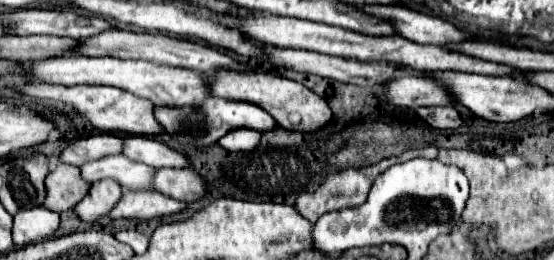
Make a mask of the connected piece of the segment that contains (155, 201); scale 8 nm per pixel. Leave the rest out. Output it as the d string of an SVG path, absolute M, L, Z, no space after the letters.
M124 192L120 202L108 214L110 218L138 218L138 220L152 220L162 216L172 216L186 210L188 204L164 196L160 192Z

